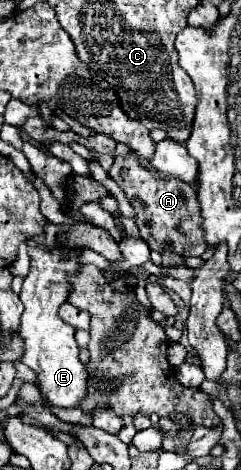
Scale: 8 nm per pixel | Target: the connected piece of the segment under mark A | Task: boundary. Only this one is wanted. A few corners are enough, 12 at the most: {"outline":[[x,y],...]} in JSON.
{"outline":[[133,152],[109,170],[151,250],[207,250],[193,186]]}

